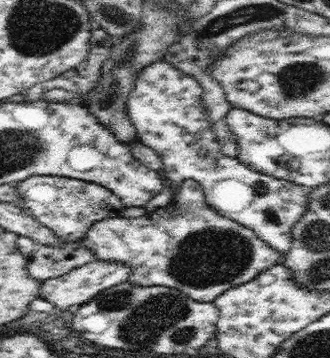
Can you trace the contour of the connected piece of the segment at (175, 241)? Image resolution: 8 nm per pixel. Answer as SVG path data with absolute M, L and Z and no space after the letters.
M191 178L181 182L173 202L146 212L138 218L116 217L95 222L82 237L83 247L95 253L99 261L125 263L131 274L129 283L143 287L163 286L181 291L201 303L211 303L224 291L255 279L269 267L277 264L281 253L259 239L255 231L217 213L207 205L203 187Z

